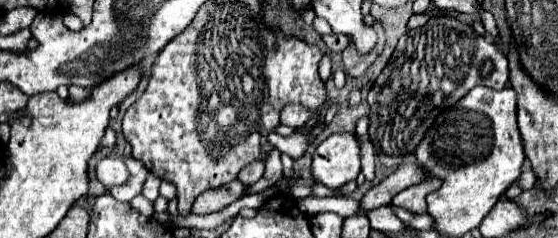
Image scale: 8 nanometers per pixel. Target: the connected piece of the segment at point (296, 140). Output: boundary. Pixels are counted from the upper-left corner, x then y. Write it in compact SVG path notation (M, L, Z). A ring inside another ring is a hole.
M270 132L270 134L268 134L268 140L270 140L280 152L288 154L288 156L294 158L294 160L298 160L298 158L306 152L306 148L308 148L308 144L306 144L306 134L292 134L292 136L288 136L288 138L282 138L282 136Z

